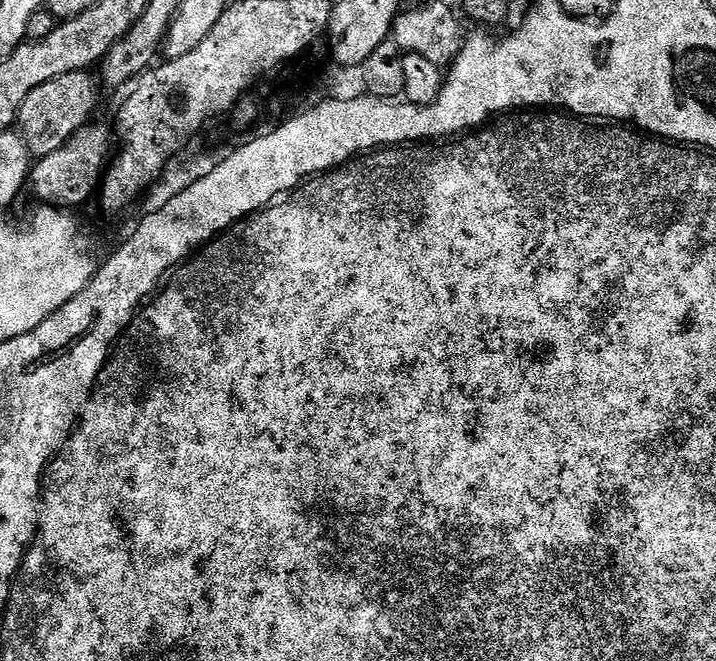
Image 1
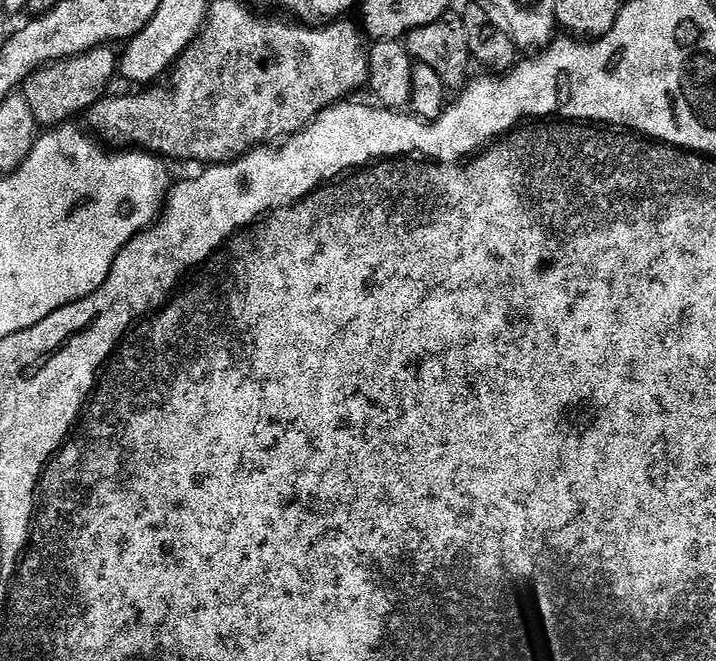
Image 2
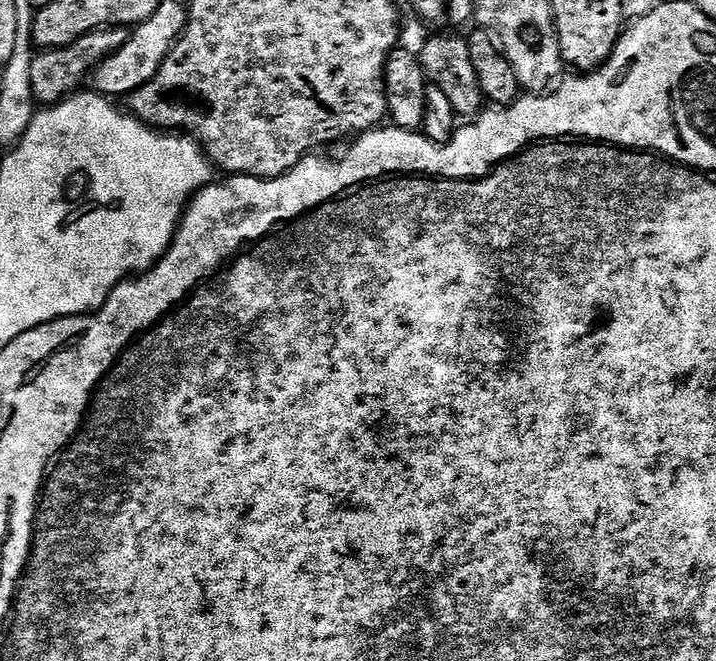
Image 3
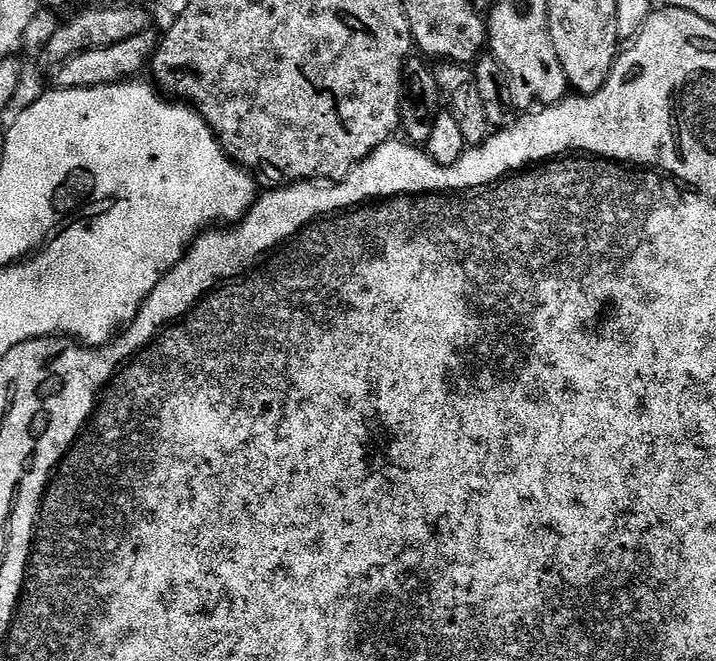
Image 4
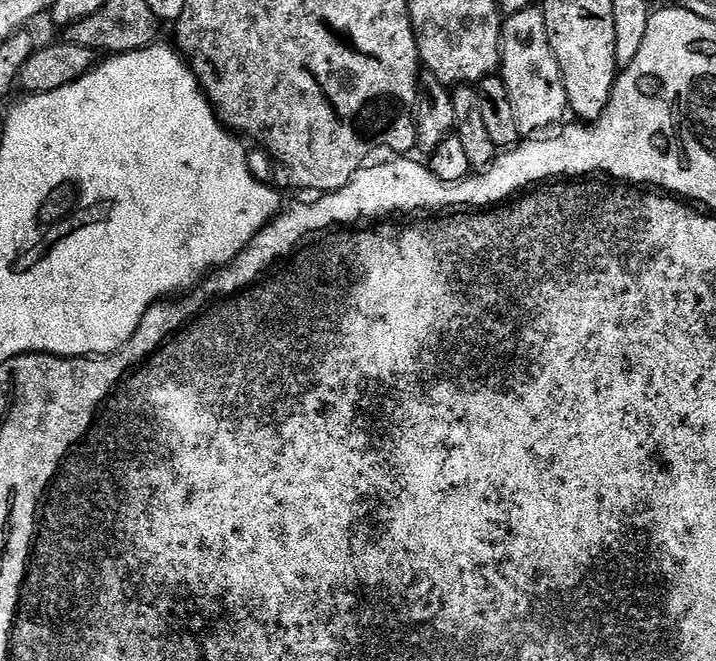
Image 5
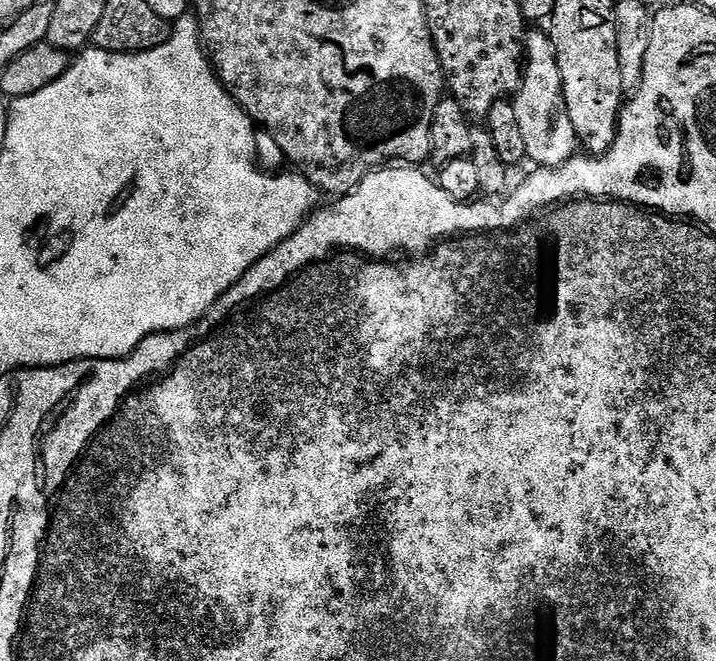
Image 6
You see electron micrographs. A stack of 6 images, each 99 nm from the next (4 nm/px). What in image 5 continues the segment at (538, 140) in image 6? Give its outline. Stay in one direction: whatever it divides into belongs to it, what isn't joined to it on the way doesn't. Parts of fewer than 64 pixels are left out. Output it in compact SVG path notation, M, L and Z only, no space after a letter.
M539 7L527 8L503 21L498 75L508 91L506 104L512 107L511 123L516 124L521 137L532 138L543 133L540 132L543 128L558 123L564 112L566 116L569 111L560 63L558 58L554 58L544 25L544 14Z

